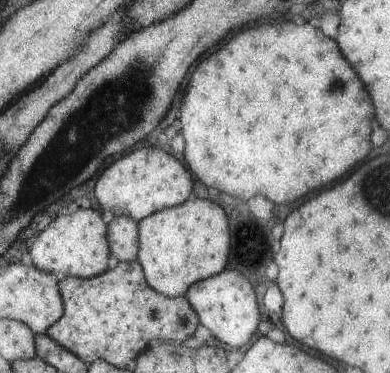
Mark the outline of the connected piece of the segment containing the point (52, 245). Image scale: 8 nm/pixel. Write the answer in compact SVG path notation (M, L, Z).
M98 208L78 209L71 215L60 215L52 219L48 228L40 231L29 243L34 265L42 271L65 274L67 277L91 278L103 274L109 266L111 256L107 238L108 225Z

